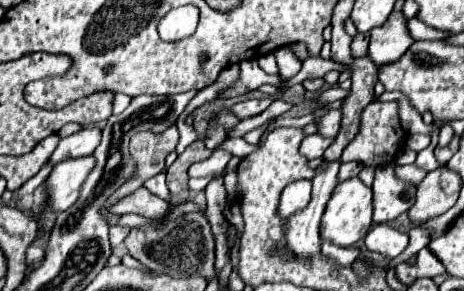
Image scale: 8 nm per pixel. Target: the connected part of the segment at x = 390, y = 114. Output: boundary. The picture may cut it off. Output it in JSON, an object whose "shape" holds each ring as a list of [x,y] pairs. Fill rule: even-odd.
{"shape":[[[371,102],[361,114],[361,130],[359,130],[357,138],[345,148],[341,162],[355,160],[363,166],[381,166],[381,164],[393,162],[405,142],[405,136],[407,136],[405,130],[401,128],[397,110],[399,108],[395,102]]]}

